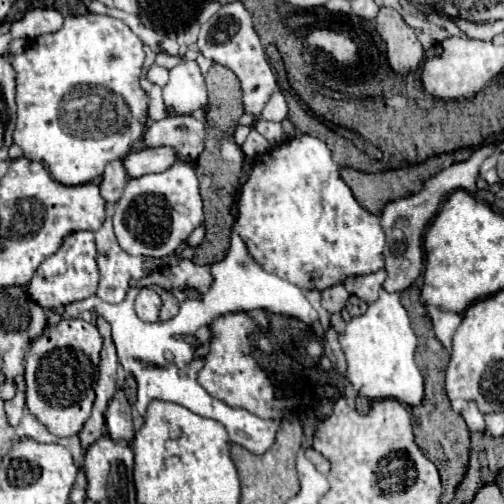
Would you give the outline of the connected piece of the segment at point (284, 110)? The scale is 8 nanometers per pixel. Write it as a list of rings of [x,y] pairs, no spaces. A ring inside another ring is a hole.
[[[282,92],[272,94],[272,100],[268,100],[264,112],[262,112],[262,120],[272,120],[272,122],[282,122],[288,114],[288,106],[286,106],[286,98]]]

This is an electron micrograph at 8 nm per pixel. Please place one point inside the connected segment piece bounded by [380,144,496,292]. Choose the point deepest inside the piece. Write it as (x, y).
(403, 221)

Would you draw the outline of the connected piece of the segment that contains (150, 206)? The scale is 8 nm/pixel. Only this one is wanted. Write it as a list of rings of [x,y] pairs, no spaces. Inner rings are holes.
[[[176,162],[164,172],[130,178],[124,194],[116,204],[114,232],[124,252],[132,256],[166,258],[178,250],[194,228],[204,224],[202,198],[198,190],[198,178],[194,168],[184,162]]]

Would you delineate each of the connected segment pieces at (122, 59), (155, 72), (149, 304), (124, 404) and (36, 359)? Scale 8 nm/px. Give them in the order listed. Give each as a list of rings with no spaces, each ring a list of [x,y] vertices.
[[[84,14],[84,16],[68,16],[64,20],[64,26],[58,32],[52,34],[44,34],[38,36],[36,40],[30,42],[30,46],[22,52],[22,54],[14,54],[10,56],[12,66],[16,68],[16,104],[18,104],[18,120],[16,120],[16,128],[14,128],[14,144],[18,144],[24,152],[24,158],[30,160],[40,160],[42,164],[48,166],[48,172],[52,174],[54,180],[58,180],[64,186],[78,186],[78,184],[86,184],[94,178],[100,178],[104,174],[104,168],[108,162],[120,160],[124,158],[140,140],[144,126],[146,126],[146,114],[148,114],[148,96],[146,92],[140,88],[140,74],[142,74],[142,66],[144,66],[144,44],[142,40],[122,22],[110,16],[98,16],[98,14]]]
[[[150,66],[148,72],[146,72],[146,78],[148,78],[152,84],[164,86],[164,84],[168,82],[168,70],[166,70],[166,68],[160,68],[160,66]]]
[[[142,288],[136,296],[136,314],[142,318],[142,320],[148,320],[148,322],[156,322],[158,320],[158,312],[160,312],[160,294],[152,288]]]
[[[118,390],[116,396],[112,398],[112,404],[108,404],[106,430],[108,430],[108,436],[116,442],[130,442],[134,438],[130,404],[122,390]]]
[[[80,318],[62,320],[36,338],[26,356],[26,406],[52,434],[76,436],[92,412],[102,340],[96,326]]]

